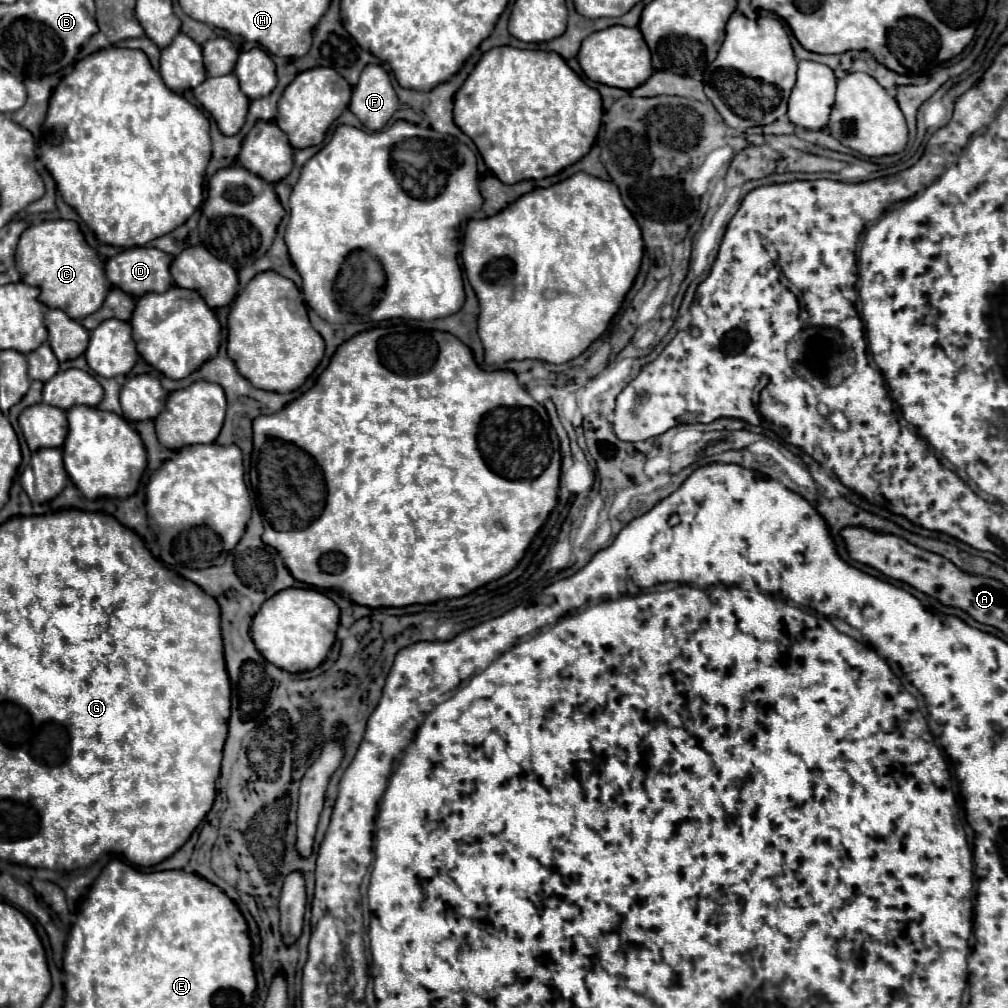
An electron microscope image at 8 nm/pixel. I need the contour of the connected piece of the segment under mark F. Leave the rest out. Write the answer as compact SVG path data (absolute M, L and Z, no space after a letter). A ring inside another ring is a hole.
M380 65L364 67L352 91L350 111L370 131L380 131L398 109L398 97L388 73Z

